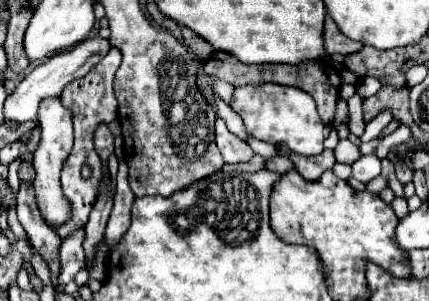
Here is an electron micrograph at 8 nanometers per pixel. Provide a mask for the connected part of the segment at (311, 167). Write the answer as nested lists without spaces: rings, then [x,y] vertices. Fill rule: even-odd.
[[[325,149],[317,157],[301,157],[301,155],[289,155],[289,159],[295,163],[295,169],[307,179],[307,181],[319,181],[319,177],[327,171],[333,169],[335,165],[335,155],[331,149]]]

